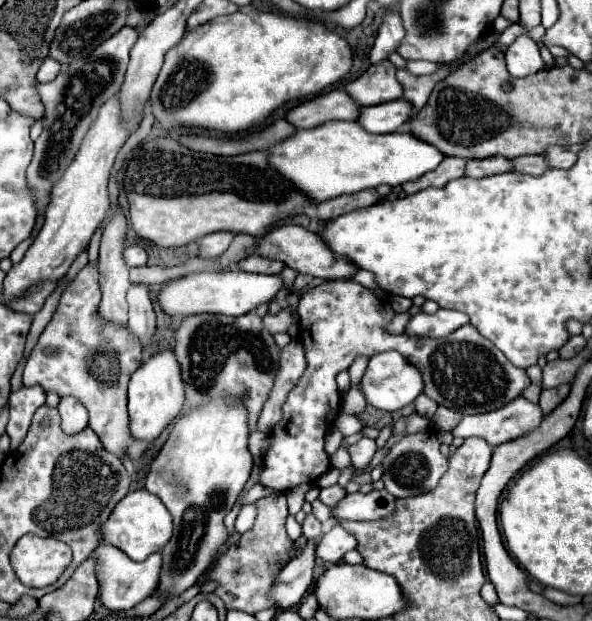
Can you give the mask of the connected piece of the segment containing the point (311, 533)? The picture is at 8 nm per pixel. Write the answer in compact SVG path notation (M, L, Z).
M307 515L307 517L305 517L305 523L303 523L303 535L305 535L305 539L319 539L319 537L323 535L321 523L319 523L313 515Z

